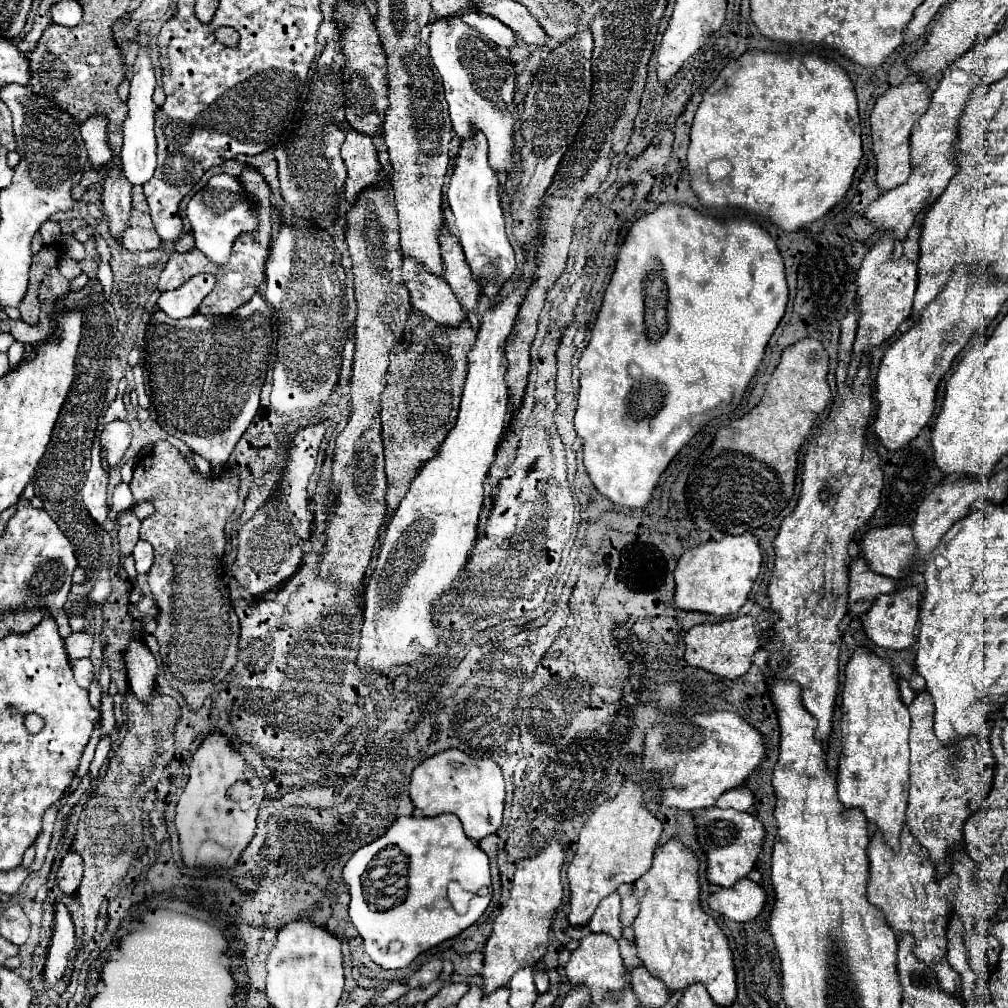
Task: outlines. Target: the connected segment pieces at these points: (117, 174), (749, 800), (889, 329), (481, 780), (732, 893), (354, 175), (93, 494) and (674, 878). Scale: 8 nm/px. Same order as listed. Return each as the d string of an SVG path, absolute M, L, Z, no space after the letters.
M112 157L108 175L104 179L104 193L102 193L102 203L104 203L104 215L110 221L110 233L122 241L122 233L128 227L130 219L130 183L126 183L120 167L120 159Z
M744 785L726 791L716 803L716 807L720 809L736 809L736 811L748 811L752 805L754 805L754 795Z
M926 209L922 217L910 227L908 237L904 241L904 255L900 259L892 259L892 247L894 237L884 235L876 247L872 247L870 253L866 253L858 273L856 273L856 301L860 307L860 319L858 319L858 333L854 341L852 361L848 365L850 373L856 373L860 367L860 361L866 353L870 353L874 347L880 347L888 337L896 333L900 323L910 317L912 313L912 299L916 291L916 263L918 263L918 241L920 241L920 225L926 217Z
M458 749L438 751L414 767L408 795L414 807L420 809L426 817L442 813L458 815L464 833L474 841L492 835L502 823L504 779L498 763L490 759L476 759Z
M748 877L738 879L734 887L720 887L710 893L708 907L732 921L750 921L754 919L766 903L764 889L750 881Z
M348 129L346 141L342 145L342 159L348 169L346 177L346 199L350 205L356 203L362 189L374 187L384 177L384 171L378 163L378 151L370 137Z
M93 440L92 446L92 467L88 471L88 479L82 487L82 497L88 513L96 523L104 523L110 511L108 505L108 473L102 471L100 458L100 441Z
M670 839L664 847L656 849L652 867L632 883L632 891L640 901L640 913L632 927L646 969L664 981L670 995L700 983L718 1007L732 1005L736 999L732 951L716 921L700 907L698 857L684 849L678 839Z

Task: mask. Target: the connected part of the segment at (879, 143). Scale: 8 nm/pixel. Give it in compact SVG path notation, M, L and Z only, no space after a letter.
M914 81L914 83L902 83L898 87L892 87L882 97L876 99L876 105L870 115L870 127L872 127L872 151L876 159L876 185L880 191L890 191L906 183L910 175L908 137L914 123L926 113L930 95L932 91L928 89L926 83Z

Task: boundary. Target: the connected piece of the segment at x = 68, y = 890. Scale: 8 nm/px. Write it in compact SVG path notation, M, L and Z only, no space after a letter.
M74 851L66 853L66 857L62 859L62 865L56 873L56 881L58 887L64 895L76 895L80 883L82 883L82 857Z

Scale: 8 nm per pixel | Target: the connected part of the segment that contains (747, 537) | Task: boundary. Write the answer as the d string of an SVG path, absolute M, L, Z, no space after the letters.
M752 533L724 535L722 541L708 541L686 551L674 569L674 607L678 611L700 611L716 617L738 613L758 577L762 549Z

